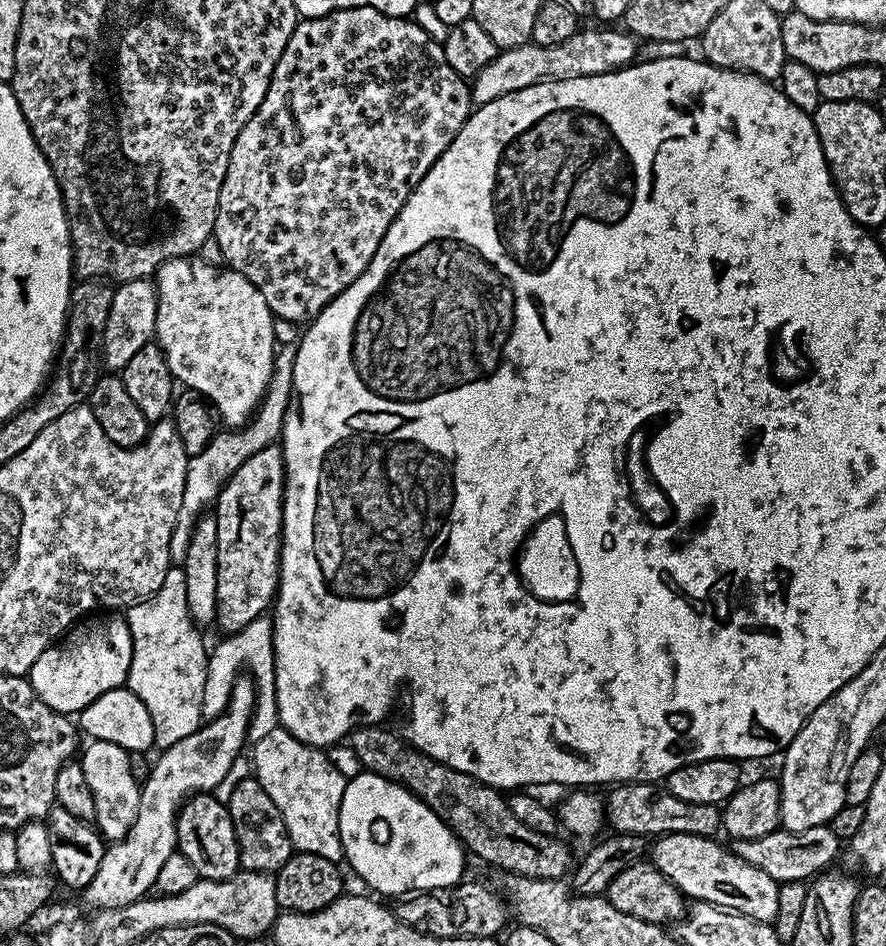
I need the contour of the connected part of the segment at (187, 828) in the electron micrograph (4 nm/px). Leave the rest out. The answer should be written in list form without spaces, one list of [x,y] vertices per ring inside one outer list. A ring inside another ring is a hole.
[[[197,794],[184,801],[176,818],[176,846],[202,880],[225,880],[241,871],[240,847],[227,803],[216,794]]]

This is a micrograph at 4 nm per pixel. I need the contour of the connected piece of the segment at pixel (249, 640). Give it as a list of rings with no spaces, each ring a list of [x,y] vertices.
[[[267,615],[259,616],[240,632],[223,637],[224,641],[212,648],[206,670],[205,692],[202,694],[201,714],[205,721],[222,715],[228,704],[230,690],[237,676],[245,672],[256,684],[256,708],[252,711],[252,721],[248,727],[248,740],[255,742],[266,738],[270,730],[278,727],[280,715],[276,709],[276,687],[274,686],[274,646],[272,645],[272,622]]]

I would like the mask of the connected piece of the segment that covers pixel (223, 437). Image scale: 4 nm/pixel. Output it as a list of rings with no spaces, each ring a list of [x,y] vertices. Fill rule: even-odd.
[[[290,342],[284,348],[281,347],[274,356],[274,366],[270,374],[268,389],[264,392],[264,398],[260,407],[256,409],[251,420],[244,425],[242,430],[220,430],[213,436],[212,441],[202,450],[202,454],[191,457],[186,470],[186,490],[182,490],[182,510],[178,510],[178,522],[174,534],[170,538],[170,554],[173,561],[183,561],[186,554],[186,546],[190,546],[190,534],[196,527],[198,517],[205,511],[204,508],[213,503],[220,495],[220,490],[225,482],[250,458],[250,454],[258,454],[266,446],[277,443],[281,439],[284,426],[284,417],[290,411],[290,405],[294,400],[292,379],[294,378],[294,358],[296,357],[296,344]]]

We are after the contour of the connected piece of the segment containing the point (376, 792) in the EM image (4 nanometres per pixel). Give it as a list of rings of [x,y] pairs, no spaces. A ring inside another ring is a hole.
[[[359,772],[345,783],[340,807],[340,841],[344,847],[343,859],[373,888],[373,893],[381,892],[376,893],[381,897],[403,898],[417,892],[436,894],[441,888],[454,888],[461,883],[462,876],[456,872],[464,868],[466,849],[447,822],[438,818],[410,789],[373,772]]]

